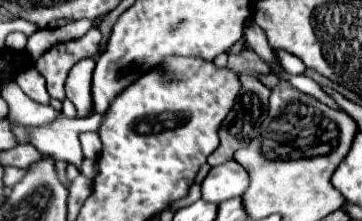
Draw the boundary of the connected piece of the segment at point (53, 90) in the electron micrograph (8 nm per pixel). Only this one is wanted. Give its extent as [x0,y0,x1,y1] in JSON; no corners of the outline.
[36,28,102,100]

